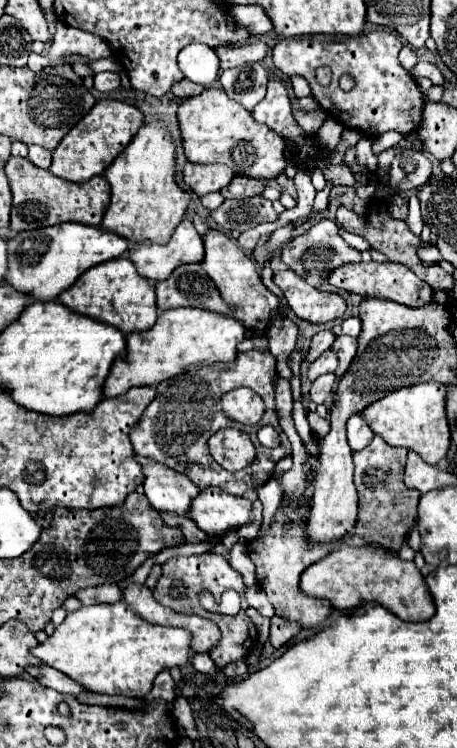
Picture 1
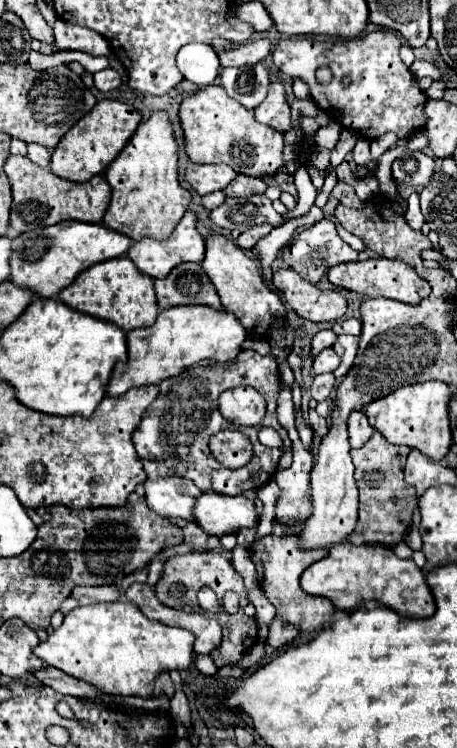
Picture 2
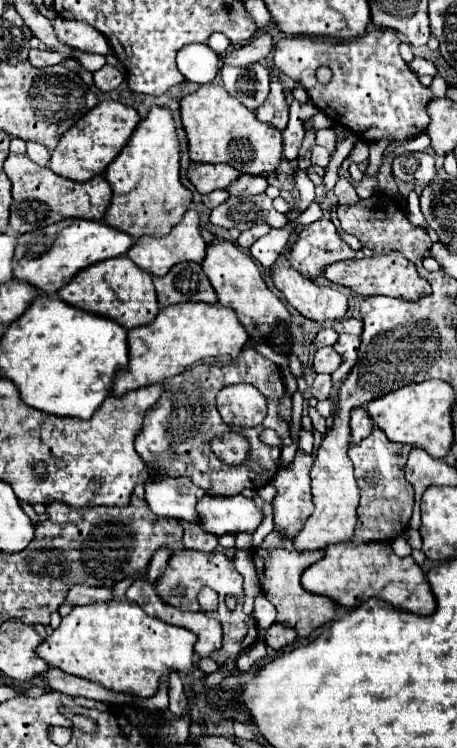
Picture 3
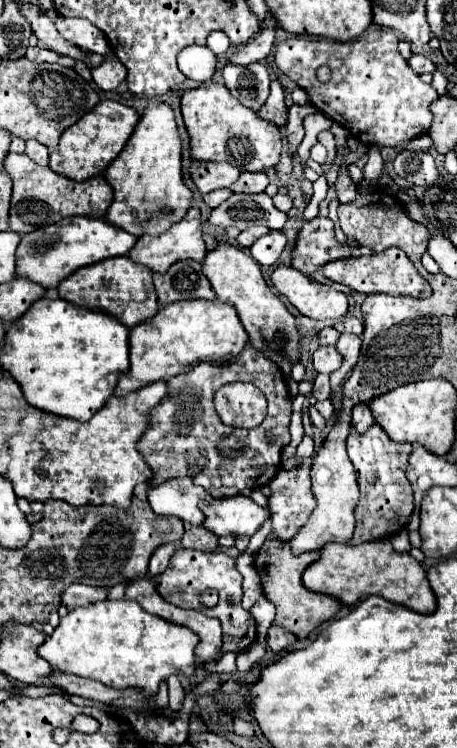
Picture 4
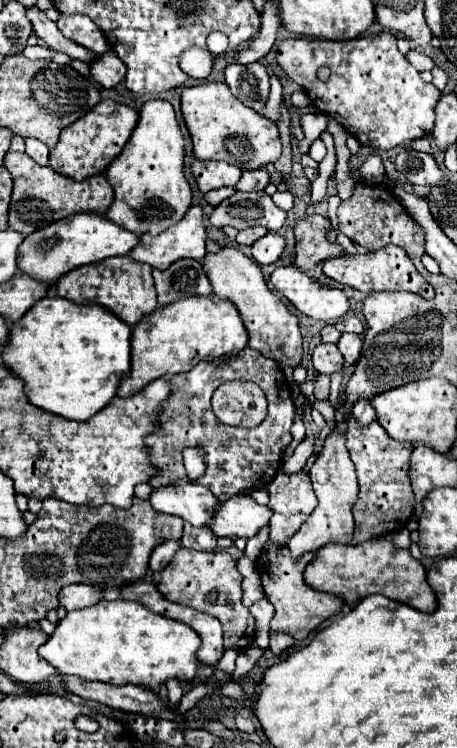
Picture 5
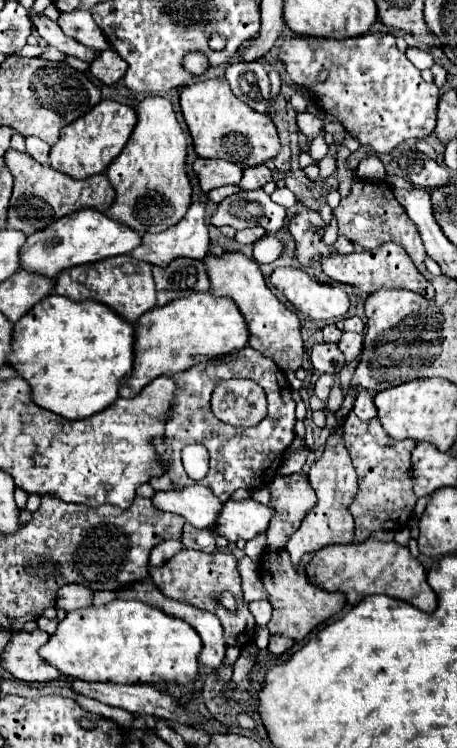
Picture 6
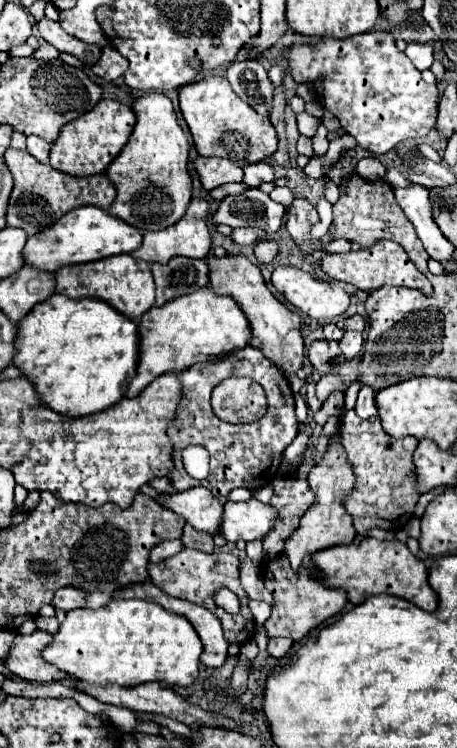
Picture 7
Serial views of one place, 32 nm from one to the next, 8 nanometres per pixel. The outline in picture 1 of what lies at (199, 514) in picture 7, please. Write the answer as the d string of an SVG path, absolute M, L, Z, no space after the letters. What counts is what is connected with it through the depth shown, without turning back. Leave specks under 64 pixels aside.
M134 454L134 460L142 464L142 486L152 508L156 508L158 512L174 512L180 516L188 516L188 508L198 494L198 488L180 472L174 472L170 468L166 470L164 464L142 458L138 454Z

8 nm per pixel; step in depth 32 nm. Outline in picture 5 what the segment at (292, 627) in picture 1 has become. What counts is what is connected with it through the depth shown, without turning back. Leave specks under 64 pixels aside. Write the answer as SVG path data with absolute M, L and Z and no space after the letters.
M270 632L270 650L274 654L282 654L290 646L294 646L294 638L284 632Z

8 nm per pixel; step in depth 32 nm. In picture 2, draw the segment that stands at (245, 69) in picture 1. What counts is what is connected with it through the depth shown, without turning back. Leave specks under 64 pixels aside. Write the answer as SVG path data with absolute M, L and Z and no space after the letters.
M250 64L244 68L224 68L220 80L228 96L238 100L248 110L254 110L266 98L270 84L268 72L262 64Z

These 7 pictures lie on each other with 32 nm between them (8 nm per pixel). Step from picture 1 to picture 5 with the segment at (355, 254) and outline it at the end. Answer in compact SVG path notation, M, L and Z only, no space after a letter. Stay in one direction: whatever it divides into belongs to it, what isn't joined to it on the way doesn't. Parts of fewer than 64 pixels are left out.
M320 214L304 216L296 228L296 252L294 252L294 266L302 272L314 270L324 260L342 256L344 250L336 242L328 242L330 220L322 218Z

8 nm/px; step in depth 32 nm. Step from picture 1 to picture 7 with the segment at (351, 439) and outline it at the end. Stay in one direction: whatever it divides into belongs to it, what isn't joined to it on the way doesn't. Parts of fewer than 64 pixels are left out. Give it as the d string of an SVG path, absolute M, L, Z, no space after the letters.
M368 386L366 388L360 388L360 394L358 394L358 400L356 400L356 406L354 406L354 410L356 410L356 414L360 418L368 420L368 418L376 416L378 408L376 408L374 396L376 396L376 392L372 388L368 388Z

